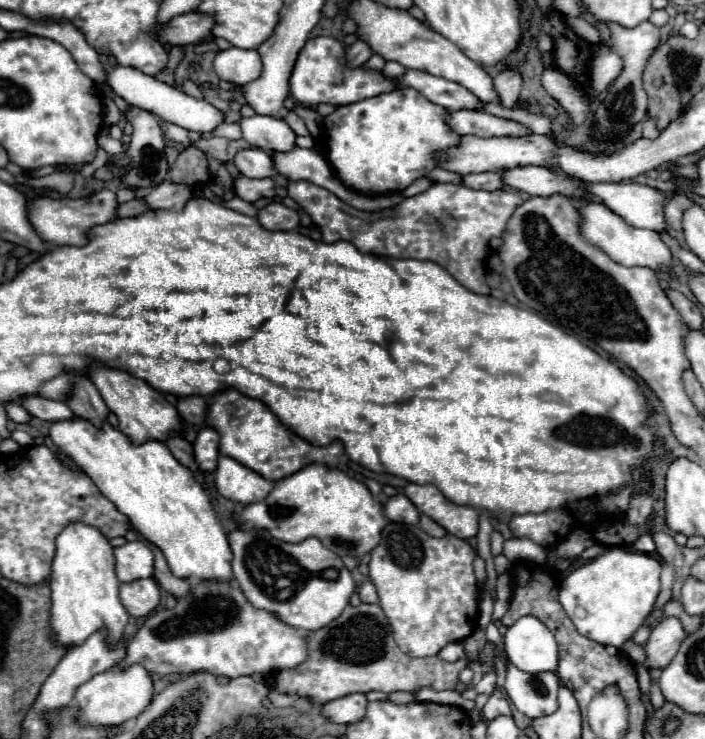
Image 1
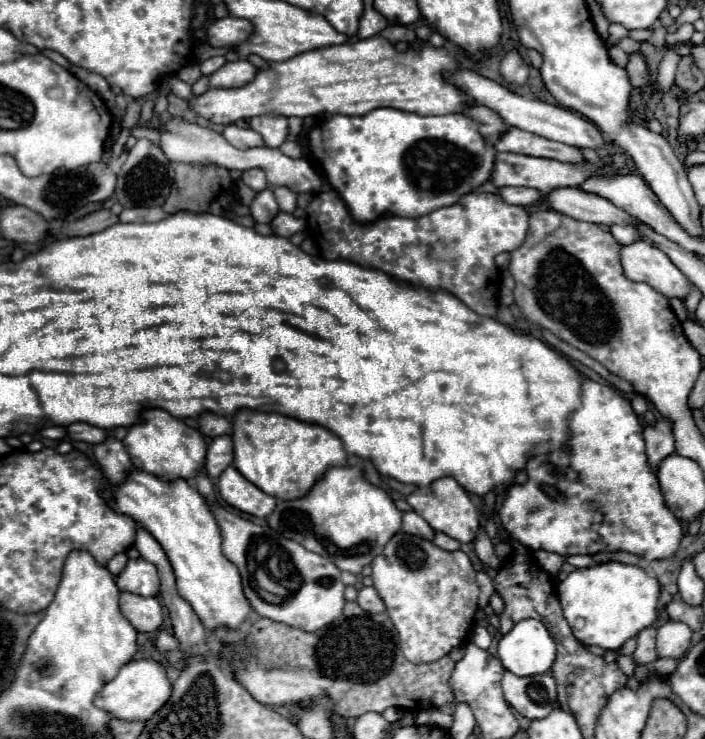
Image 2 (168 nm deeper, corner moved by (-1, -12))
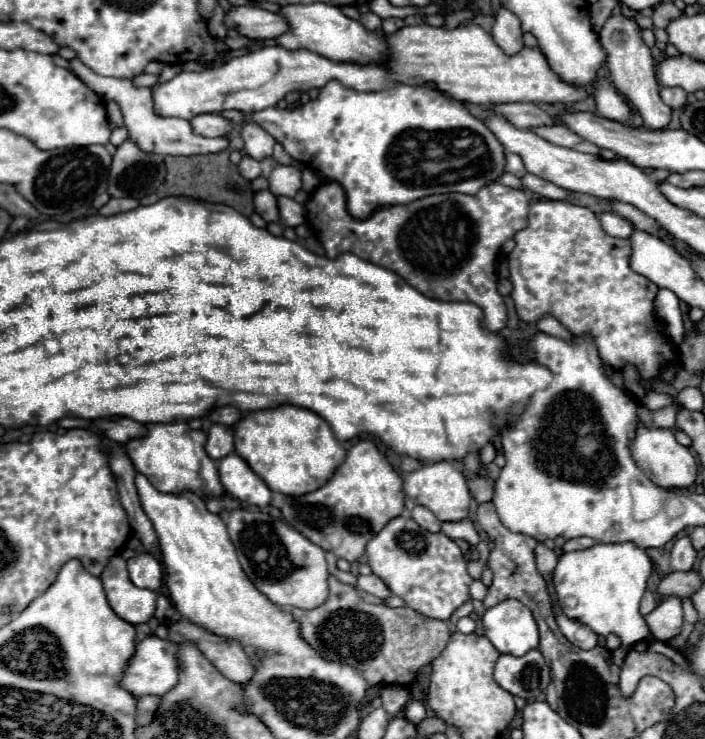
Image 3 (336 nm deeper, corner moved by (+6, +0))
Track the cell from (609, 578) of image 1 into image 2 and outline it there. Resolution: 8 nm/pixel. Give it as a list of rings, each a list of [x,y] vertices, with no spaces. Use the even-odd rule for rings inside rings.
[[[605,562],[591,568],[575,570],[559,582],[557,594],[563,614],[575,638],[587,646],[619,650],[629,638],[657,620],[659,582],[639,566]]]

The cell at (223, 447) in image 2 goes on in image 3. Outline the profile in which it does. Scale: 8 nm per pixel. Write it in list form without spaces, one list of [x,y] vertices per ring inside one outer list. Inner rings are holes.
[[[214,424],[208,432],[208,442],[206,442],[206,452],[210,458],[220,460],[234,452],[234,430],[230,426]]]

